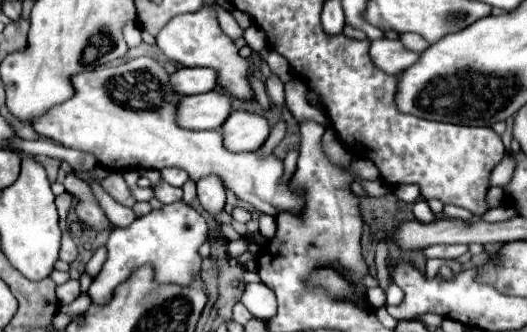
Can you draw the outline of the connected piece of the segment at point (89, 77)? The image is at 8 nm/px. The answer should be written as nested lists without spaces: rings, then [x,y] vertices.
[[[137,57],[119,67],[105,67],[99,65],[93,71],[77,73],[71,77],[71,85],[75,89],[73,97],[67,99],[63,105],[53,105],[43,117],[35,117],[31,121],[33,129],[39,135],[45,135],[65,147],[79,149],[93,153],[101,167],[115,169],[119,173],[129,169],[163,169],[163,167],[179,167],[185,169],[193,181],[205,175],[219,175],[227,189],[231,189],[239,199],[251,203],[263,215],[277,215],[281,211],[297,211],[303,205],[303,199],[291,193],[289,183],[279,185],[279,177],[283,175],[283,161],[277,157],[259,157],[257,153],[231,153],[223,147],[223,137],[219,131],[187,131],[175,125],[173,121],[173,107],[179,103],[181,95],[175,93],[167,83],[167,71],[151,57]]]

